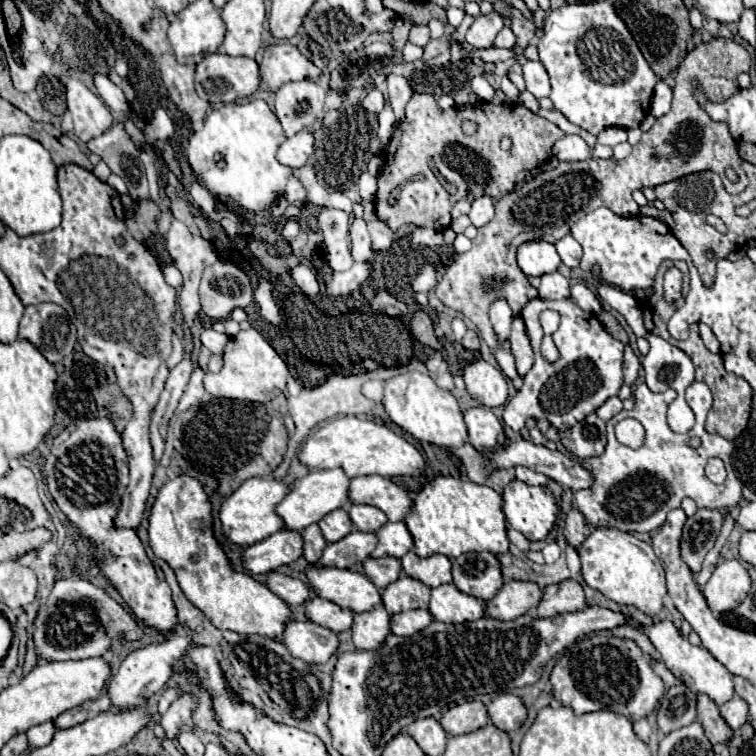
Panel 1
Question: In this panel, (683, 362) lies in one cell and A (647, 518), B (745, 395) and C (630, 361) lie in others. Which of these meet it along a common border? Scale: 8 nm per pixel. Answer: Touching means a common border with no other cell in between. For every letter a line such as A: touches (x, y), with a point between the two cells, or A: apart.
A: touches (655, 391)
B: touches (686, 355)
C: touches (641, 366)

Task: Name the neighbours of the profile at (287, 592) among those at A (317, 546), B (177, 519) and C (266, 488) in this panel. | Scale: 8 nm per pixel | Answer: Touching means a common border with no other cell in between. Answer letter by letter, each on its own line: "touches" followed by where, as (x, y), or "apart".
A: apart
B: touches (277, 595)
C: apart

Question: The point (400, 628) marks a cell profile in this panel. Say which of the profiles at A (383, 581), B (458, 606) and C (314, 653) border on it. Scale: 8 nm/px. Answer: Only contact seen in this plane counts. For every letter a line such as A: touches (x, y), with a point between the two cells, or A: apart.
A: apart
B: touches (431, 614)
C: apart

